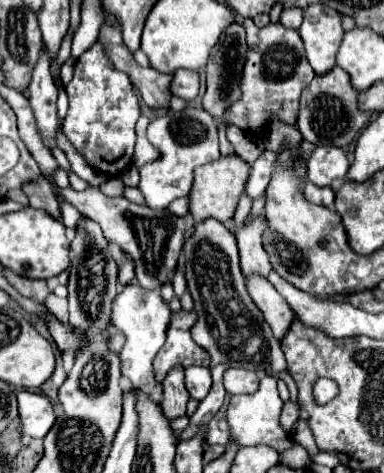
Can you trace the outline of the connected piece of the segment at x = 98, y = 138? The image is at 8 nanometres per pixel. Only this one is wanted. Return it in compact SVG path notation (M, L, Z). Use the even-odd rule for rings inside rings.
M96 42L78 58L74 76L64 86L64 90L70 100L70 108L64 120L64 134L74 144L74 148L96 172L120 174L126 170L132 162L136 142L134 126L140 118L138 96L128 76L112 68L102 46Z

